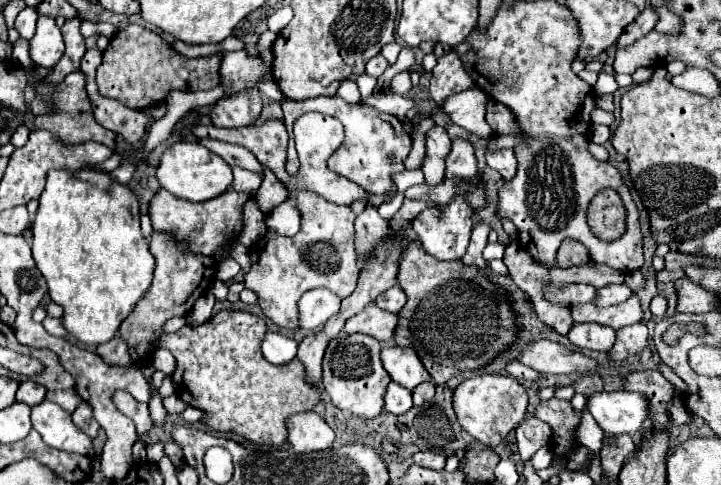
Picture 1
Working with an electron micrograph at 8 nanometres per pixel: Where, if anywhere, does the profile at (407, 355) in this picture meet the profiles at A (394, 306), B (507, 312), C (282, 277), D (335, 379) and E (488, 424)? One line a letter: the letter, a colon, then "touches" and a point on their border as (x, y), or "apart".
A: apart
B: touches (417, 355)
C: apart
D: touches (382, 364)
E: apart

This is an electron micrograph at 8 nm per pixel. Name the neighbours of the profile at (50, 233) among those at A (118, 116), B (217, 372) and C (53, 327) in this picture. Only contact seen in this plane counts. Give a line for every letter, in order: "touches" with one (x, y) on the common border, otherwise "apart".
A: apart
B: apart
C: touches (63, 326)

